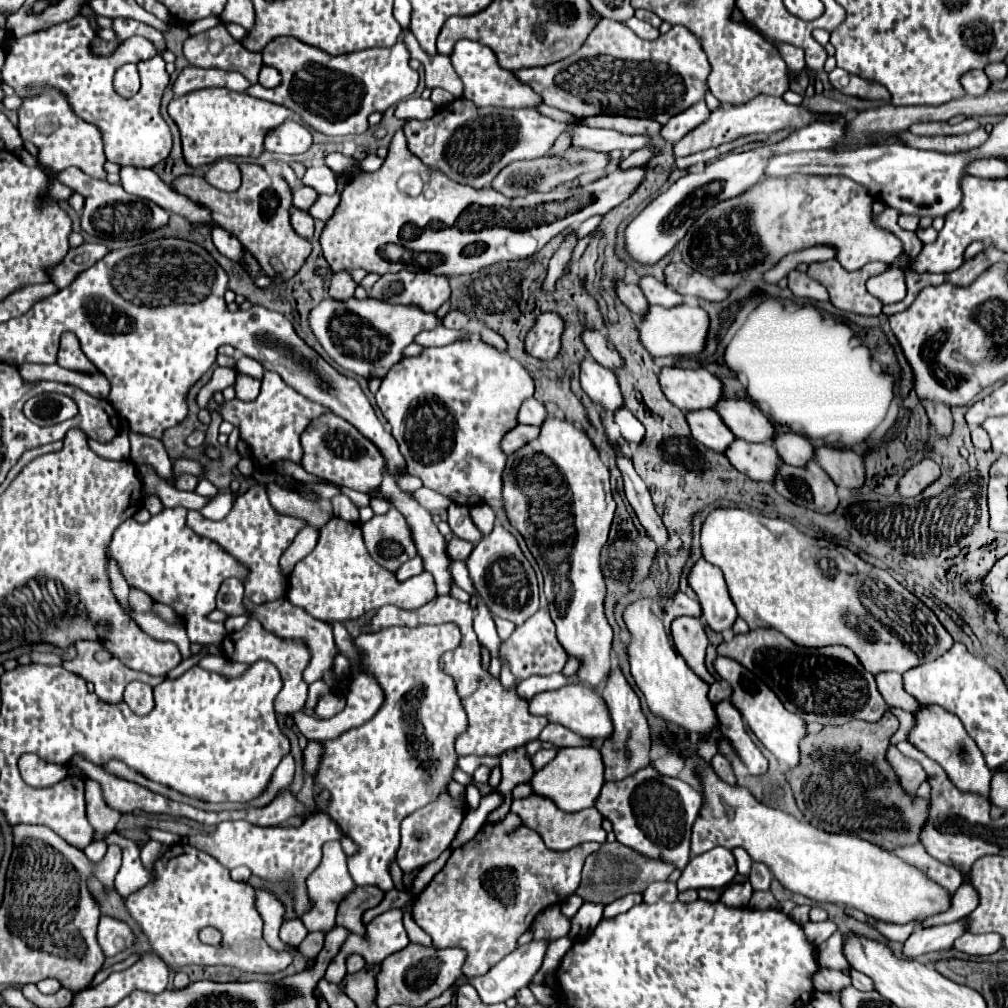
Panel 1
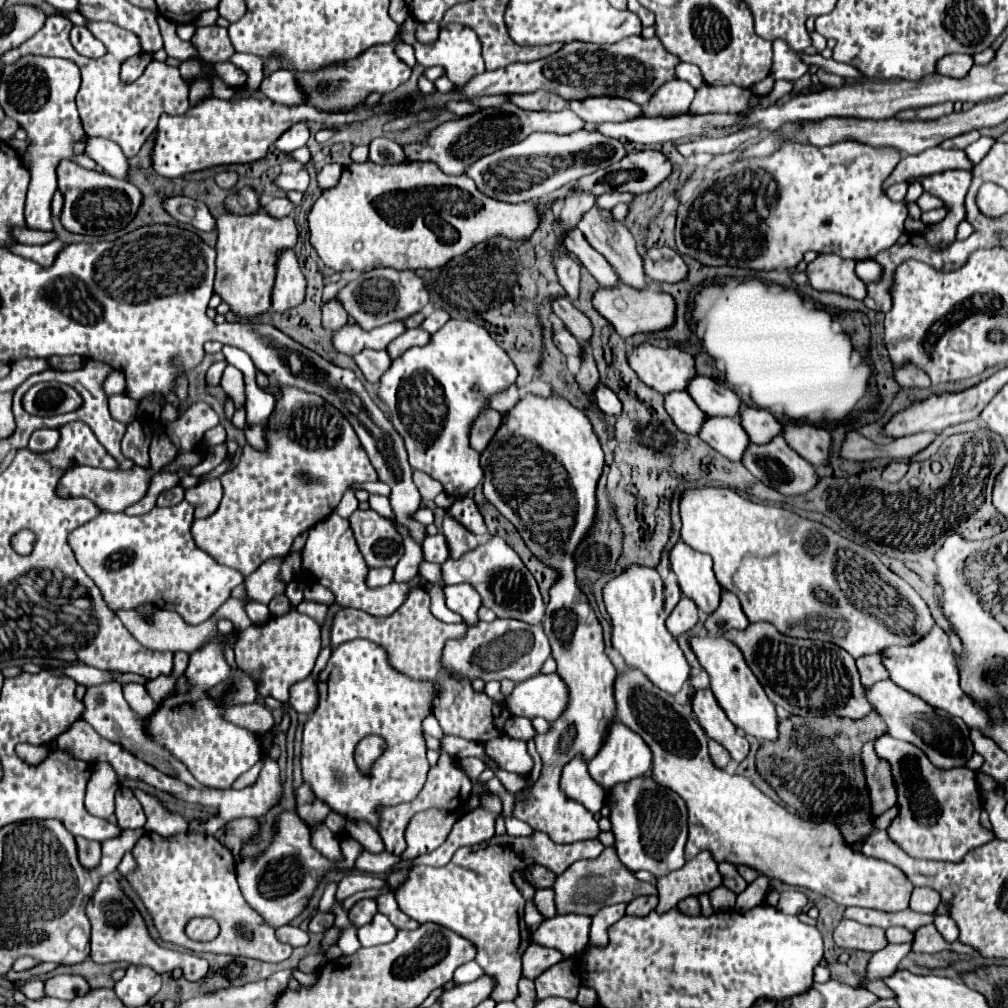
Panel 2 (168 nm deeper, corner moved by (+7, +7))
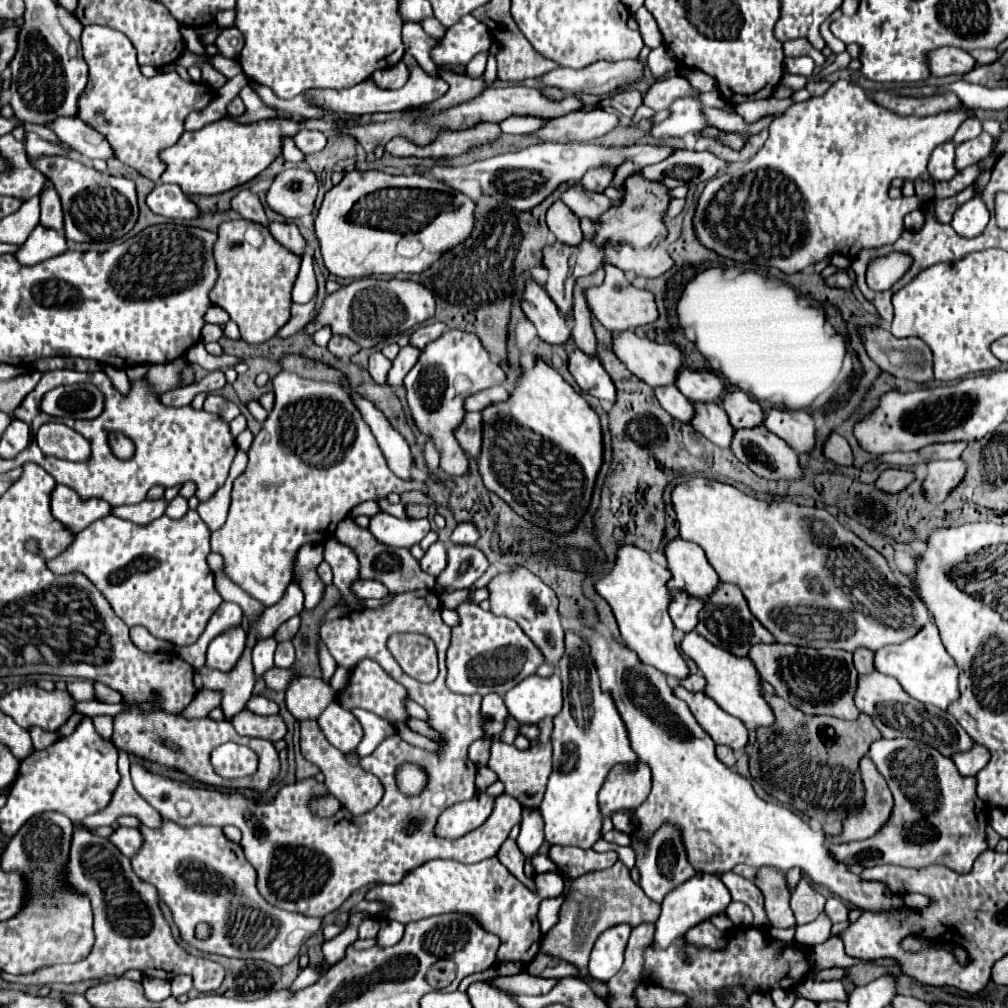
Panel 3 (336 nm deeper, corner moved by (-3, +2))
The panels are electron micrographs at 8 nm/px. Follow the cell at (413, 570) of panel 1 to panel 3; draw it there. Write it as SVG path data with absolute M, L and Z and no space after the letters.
M355 581L353 583L353 591L355 595L359 595L361 599L381 599L385 597L389 591L385 589L385 585L381 585L379 581Z

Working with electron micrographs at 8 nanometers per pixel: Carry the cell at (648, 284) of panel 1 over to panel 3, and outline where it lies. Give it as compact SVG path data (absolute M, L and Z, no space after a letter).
M581 185L569 187L561 201L577 215L577 217L587 217L593 225L597 225L597 221L601 221L601 213L607 213L611 209L611 201L601 195L601 193L589 193L585 191Z

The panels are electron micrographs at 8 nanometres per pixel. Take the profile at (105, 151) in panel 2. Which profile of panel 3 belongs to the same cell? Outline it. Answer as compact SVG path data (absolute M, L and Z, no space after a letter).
M61 117L49 123L47 127L53 129L65 145L85 155L87 159L109 161L115 157L113 147L105 141L105 137L101 137L101 133L97 133L77 117Z

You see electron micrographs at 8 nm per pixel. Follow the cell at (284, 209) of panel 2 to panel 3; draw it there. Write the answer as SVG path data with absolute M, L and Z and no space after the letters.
M271 221L271 223L269 223L269 231L271 231L271 235L273 235L281 245L285 245L287 249L291 249L293 253L297 253L297 255L303 255L303 253L305 253L305 239L303 239L303 235L299 233L299 229L297 229L295 223Z

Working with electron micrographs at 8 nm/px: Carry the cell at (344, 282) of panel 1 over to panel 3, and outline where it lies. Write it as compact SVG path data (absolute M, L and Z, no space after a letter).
M333 335L329 341L329 351L341 359L349 359L351 355L355 355L361 347L355 341L349 341L349 337L341 337L341 335Z

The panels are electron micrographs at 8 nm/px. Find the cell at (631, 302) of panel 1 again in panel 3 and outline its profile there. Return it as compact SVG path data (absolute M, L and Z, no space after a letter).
M557 201L549 207L547 225L551 233L557 237L557 241L563 245L579 245L583 241L579 219L573 215L573 211L563 201Z

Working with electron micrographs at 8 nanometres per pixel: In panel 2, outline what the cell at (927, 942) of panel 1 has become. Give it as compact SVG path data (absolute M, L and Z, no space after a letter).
M887 944L887 948L875 952L867 964L865 982L885 980L887 976L893 976L897 972L897 964L907 956L909 950L911 944Z

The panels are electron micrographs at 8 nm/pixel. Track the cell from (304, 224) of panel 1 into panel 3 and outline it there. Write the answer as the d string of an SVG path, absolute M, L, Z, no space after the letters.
M225 221L219 225L217 235L215 261L219 279L211 291L211 301L225 309L239 325L243 341L263 343L289 321L291 289L299 273L301 257L289 253L289 249L273 239L265 225L255 221Z

